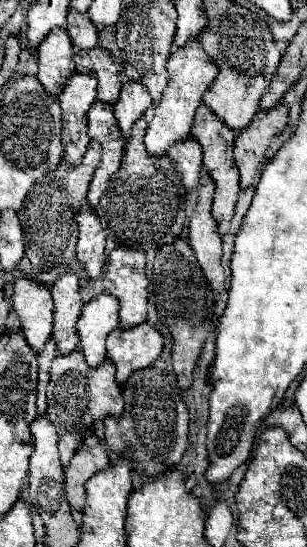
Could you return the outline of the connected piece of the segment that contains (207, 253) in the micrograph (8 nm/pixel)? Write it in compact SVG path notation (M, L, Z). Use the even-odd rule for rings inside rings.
M204 175L204 183L198 193L198 205L190 217L188 241L212 289L222 291L226 281L224 269L220 265L222 237L218 233L218 223L212 217L212 197L214 197L214 181L210 179L210 175Z

